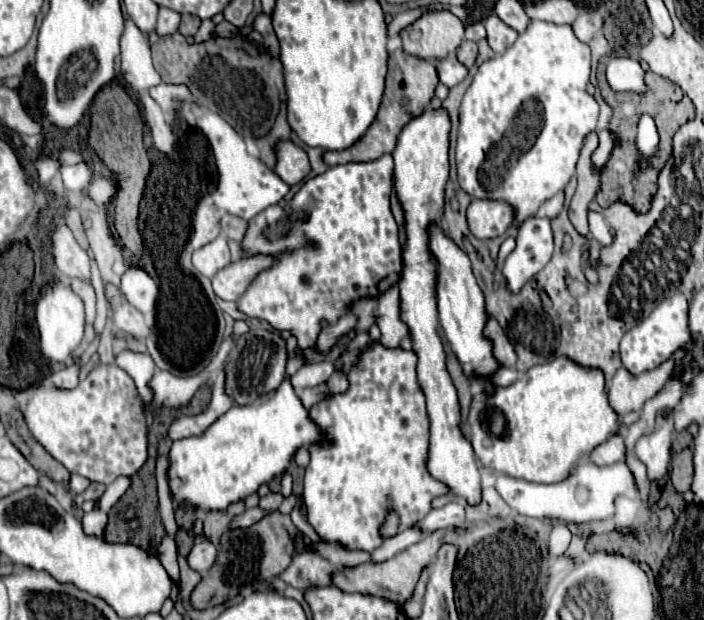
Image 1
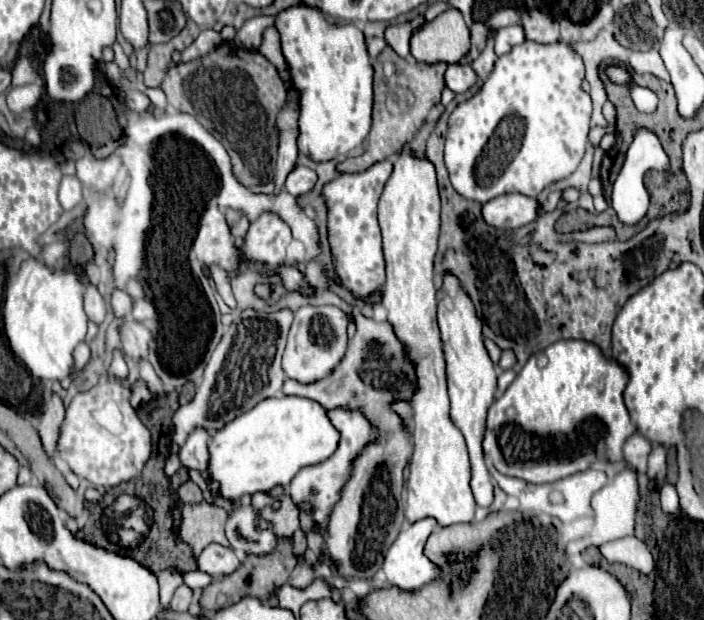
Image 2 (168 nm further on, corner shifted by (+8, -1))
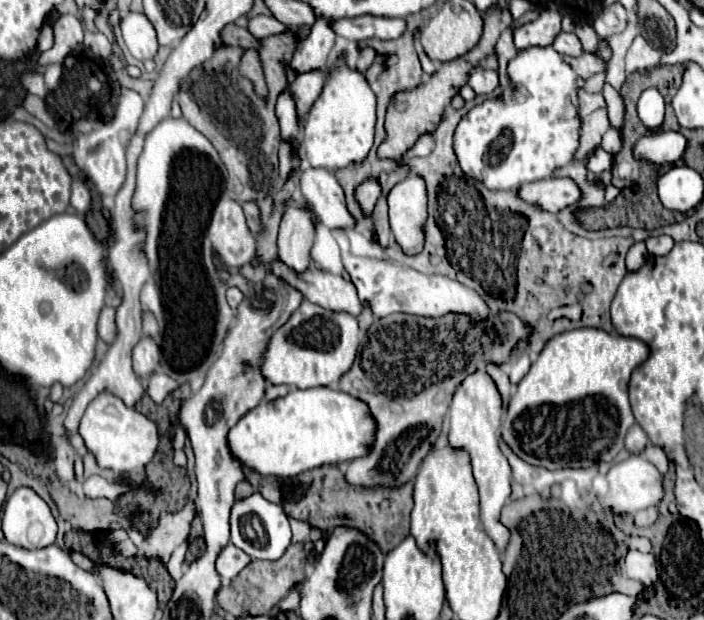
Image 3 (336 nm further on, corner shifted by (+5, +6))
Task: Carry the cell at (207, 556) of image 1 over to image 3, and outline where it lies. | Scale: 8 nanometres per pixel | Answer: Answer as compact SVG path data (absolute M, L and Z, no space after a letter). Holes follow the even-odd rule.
M229 543L229 545L225 545L225 547L221 549L221 553L217 555L217 559L215 559L215 569L217 569L221 581L223 581L223 583L229 583L249 561L251 561L251 557L249 557L247 553L243 553L243 551L237 549L233 543Z

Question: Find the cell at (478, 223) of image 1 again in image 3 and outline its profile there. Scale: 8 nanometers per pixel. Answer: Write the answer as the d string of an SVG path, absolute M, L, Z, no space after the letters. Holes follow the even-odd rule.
M541 179L521 185L517 189L517 197L543 211L559 213L579 199L579 189L567 179Z

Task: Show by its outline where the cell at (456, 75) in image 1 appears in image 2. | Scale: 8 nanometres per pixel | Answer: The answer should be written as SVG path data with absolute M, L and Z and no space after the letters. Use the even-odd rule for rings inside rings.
M450 64L446 70L446 86L456 92L456 94L464 94L468 92L472 86L476 84L476 72L472 70L470 64L466 64L464 68L460 64Z

